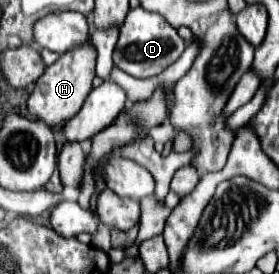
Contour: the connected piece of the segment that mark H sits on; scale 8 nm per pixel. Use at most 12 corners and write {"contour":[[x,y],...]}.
{"contour":[[91,38],[45,68],[27,100],[51,128],[75,116],[95,78]]}

